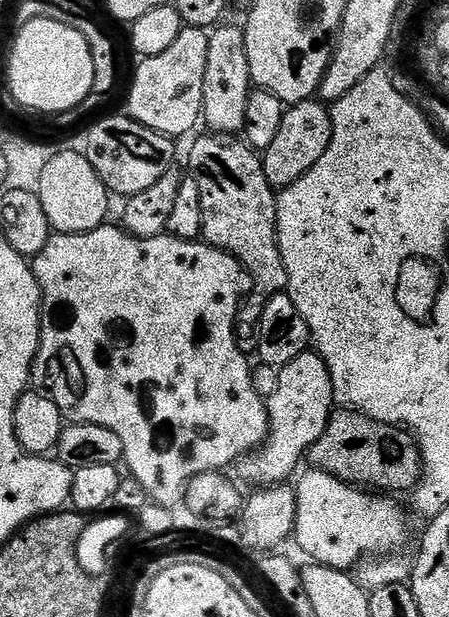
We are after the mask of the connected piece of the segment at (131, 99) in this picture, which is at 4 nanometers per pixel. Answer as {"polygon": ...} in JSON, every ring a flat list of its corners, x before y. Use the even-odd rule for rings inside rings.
{"polygon":[[184,26,177,34,177,42,162,54,140,59,131,93,127,96,127,108,131,119,163,136,180,138,200,123,203,115,203,91,205,90,205,58,209,58,209,32,206,28]]}

